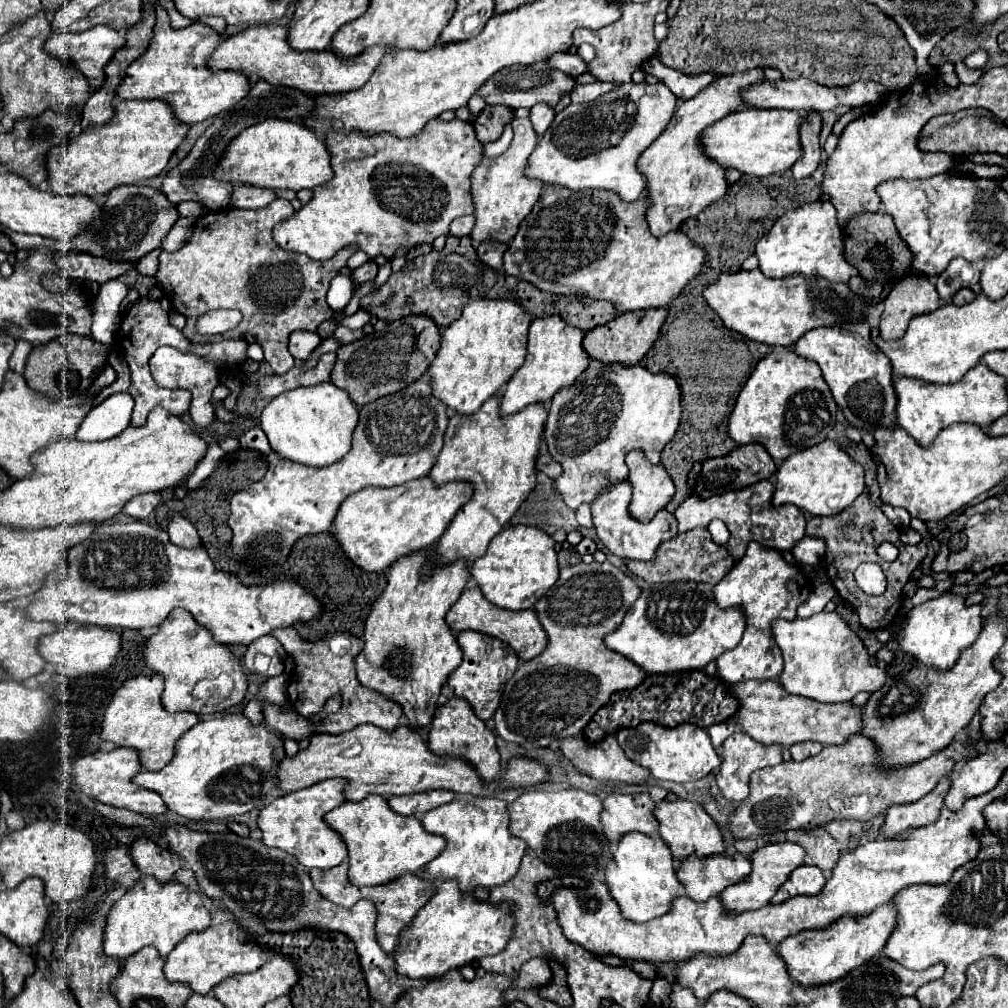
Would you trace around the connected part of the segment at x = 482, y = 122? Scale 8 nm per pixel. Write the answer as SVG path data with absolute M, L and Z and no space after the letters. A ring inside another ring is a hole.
M487 105L483 109L483 113L477 117L477 121L473 123L475 133L479 137L481 143L489 143L489 141L497 141L505 129L507 123L511 123L513 117L513 109L507 109L505 105Z

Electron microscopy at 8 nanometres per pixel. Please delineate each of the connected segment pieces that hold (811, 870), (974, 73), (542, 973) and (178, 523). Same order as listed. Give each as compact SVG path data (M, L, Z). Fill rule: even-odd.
M801 865L797 867L789 879L775 893L771 903L781 903L795 895L817 895L825 885L825 877L817 865Z
M957 61L955 71L957 71L957 77L961 83L975 83L985 75L985 69L969 69L965 65L965 61Z
M531 959L527 961L521 971L519 971L519 979L515 981L515 987L541 987L547 985L551 979L551 971L545 959Z
M171 513L169 515L167 533L169 533L171 543L175 543L175 545L181 545L181 547L197 547L197 545L201 545L195 525L181 513Z

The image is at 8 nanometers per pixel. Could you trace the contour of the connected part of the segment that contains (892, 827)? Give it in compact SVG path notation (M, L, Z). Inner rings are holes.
M945 777L921 801L913 801L909 805L891 805L885 811L885 821L881 825L881 839L897 839L909 829L917 829L921 825L937 821L937 813L943 807L943 799L945 793L949 791L949 785L951 781L949 777Z

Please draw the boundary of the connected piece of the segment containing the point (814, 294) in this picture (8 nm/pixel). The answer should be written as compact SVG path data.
M759 269L721 275L717 283L703 291L713 311L719 313L725 327L745 335L747 339L767 345L793 347L807 331L817 327L861 323L871 317L873 303L851 291L847 283L833 283L813 275L789 275L785 279L769 279Z

